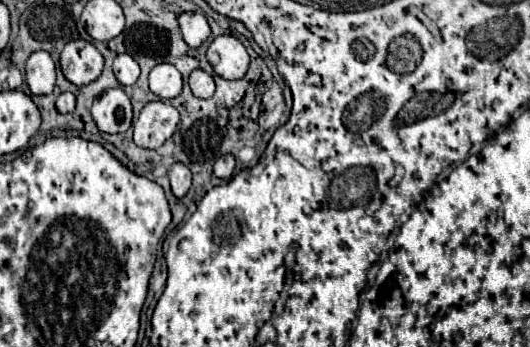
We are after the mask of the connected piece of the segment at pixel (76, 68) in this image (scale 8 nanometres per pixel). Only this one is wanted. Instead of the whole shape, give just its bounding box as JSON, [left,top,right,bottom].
[61,39,103,87]

